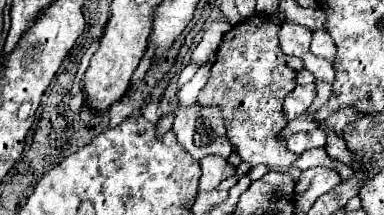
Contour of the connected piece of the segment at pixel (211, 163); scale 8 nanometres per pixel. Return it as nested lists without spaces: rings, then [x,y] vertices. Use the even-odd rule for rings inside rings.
[[[206,155],[204,159],[200,159],[200,167],[202,167],[202,175],[200,175],[198,191],[212,191],[224,179],[236,173],[236,169],[220,155]]]

